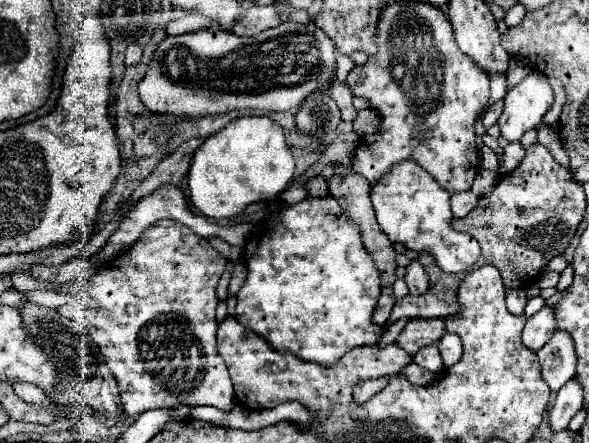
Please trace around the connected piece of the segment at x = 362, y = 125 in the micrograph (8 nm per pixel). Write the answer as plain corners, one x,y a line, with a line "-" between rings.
361,109
357,111
357,117
353,119
353,131
357,135
367,135
375,133
379,129
379,115
371,109

